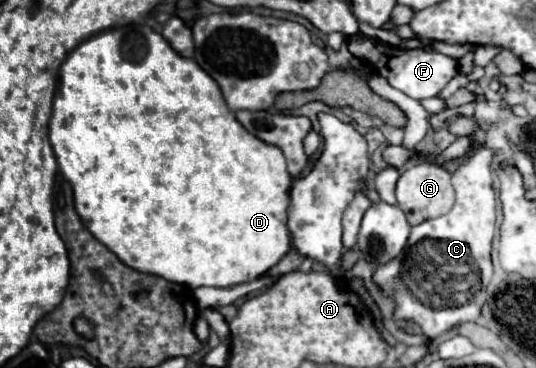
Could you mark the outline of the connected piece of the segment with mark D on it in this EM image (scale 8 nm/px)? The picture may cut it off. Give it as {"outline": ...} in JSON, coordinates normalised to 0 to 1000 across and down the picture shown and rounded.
{"outline":[[[241,68],[241,73],[222,73],[222,79],[203,79],[203,84],[192,84],[155,117],[147,117],[129,149],[125,160],[118,166],[118,177],[110,182],[110,220],[106,220],[106,247],[103,247],[103,269],[99,269],[99,307],[95,307],[95,323],[91,323],[91,389],[99,399],[99,416],[103,416],[103,432],[110,443],[110,459],[118,470],[118,481],[132,497],[136,508],[138,563],[151,590],[151,601],[159,606],[159,617],[200,671],[207,677],[233,720],[256,731],[256,736],[267,736],[267,742],[282,742],[282,747],[297,747],[312,764],[323,764],[323,769],[338,769],[338,774],[353,774],[356,785],[364,780],[375,780],[375,774],[386,774],[386,780],[431,780],[431,774],[442,774],[442,769],[461,769],[461,764],[472,764],[479,758],[483,747],[491,747],[498,731],[506,731],[509,720],[517,720],[517,709],[543,677],[543,660],[539,660],[539,628],[535,628],[535,606],[532,606],[532,573],[539,563],[539,530],[535,530],[535,514],[543,508],[543,476],[535,470],[535,448],[532,448],[532,427],[528,427],[528,410],[521,399],[509,399],[509,394],[498,394],[498,389],[487,389],[487,378],[479,378],[476,367],[465,367],[465,356],[457,356],[457,345],[450,345],[450,334],[438,323],[438,313],[427,302],[427,291],[420,285],[420,269],[412,258],[412,242],[405,236],[405,226],[353,155],[338,155],[297,90],[289,90],[278,68]]]}

